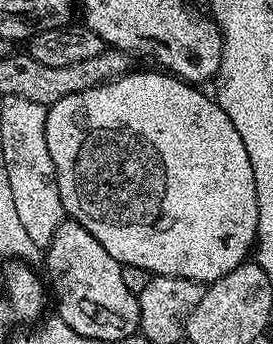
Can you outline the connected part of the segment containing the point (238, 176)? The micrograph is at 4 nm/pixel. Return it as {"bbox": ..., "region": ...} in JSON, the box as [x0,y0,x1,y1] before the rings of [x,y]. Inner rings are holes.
{"bbox":[46,70,256,284],"region":[[[142,70],[122,75],[113,82],[103,82],[84,92],[76,92],[72,96],[64,96],[46,112],[46,139],[48,140],[48,156],[52,156],[52,164],[56,168],[56,180],[60,188],[60,200],[64,204],[67,215],[81,226],[100,244],[104,244],[104,252],[112,256],[123,266],[144,268],[157,276],[176,276],[196,280],[203,284],[215,282],[220,276],[232,272],[239,263],[245,261],[253,251],[256,236],[256,176],[252,176],[252,160],[248,160],[248,151],[244,149],[244,140],[240,140],[240,132],[228,120],[224,108],[205,89],[189,82],[175,78],[169,72]]]}

